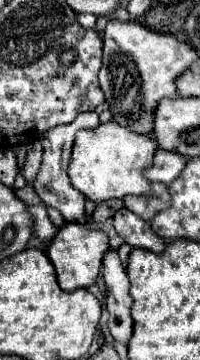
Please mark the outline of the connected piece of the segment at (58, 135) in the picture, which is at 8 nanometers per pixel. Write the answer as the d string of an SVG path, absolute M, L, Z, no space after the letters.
M83 112L79 114L71 124L65 126L57 126L53 130L47 130L45 134L41 134L41 144L43 144L43 162L41 162L41 170L33 182L35 192L39 194L39 198L43 202L47 202L47 206L57 208L63 218L67 222L85 222L85 196L71 184L69 174L67 174L67 166L69 166L69 154L73 148L73 140L75 140L75 132L83 130L83 128L95 128L99 124L99 116L95 112Z

